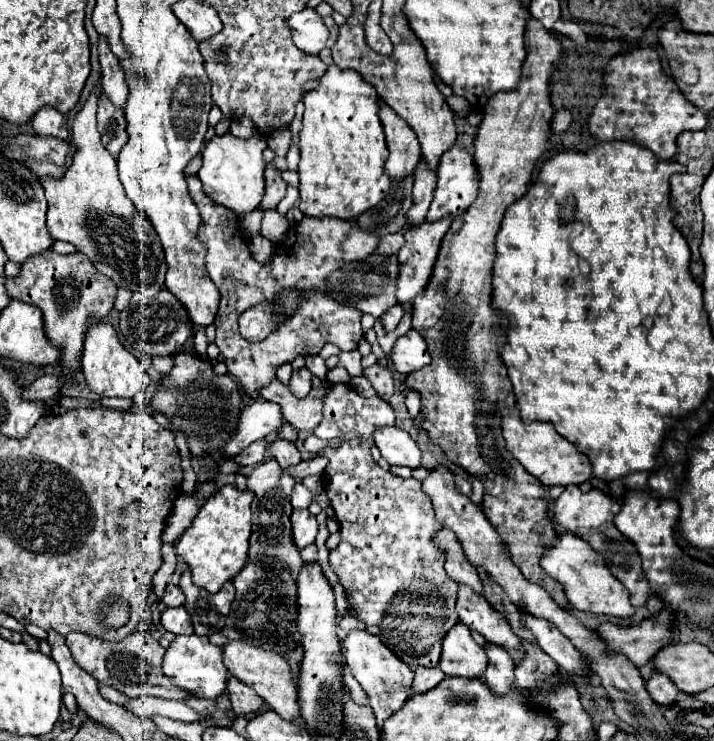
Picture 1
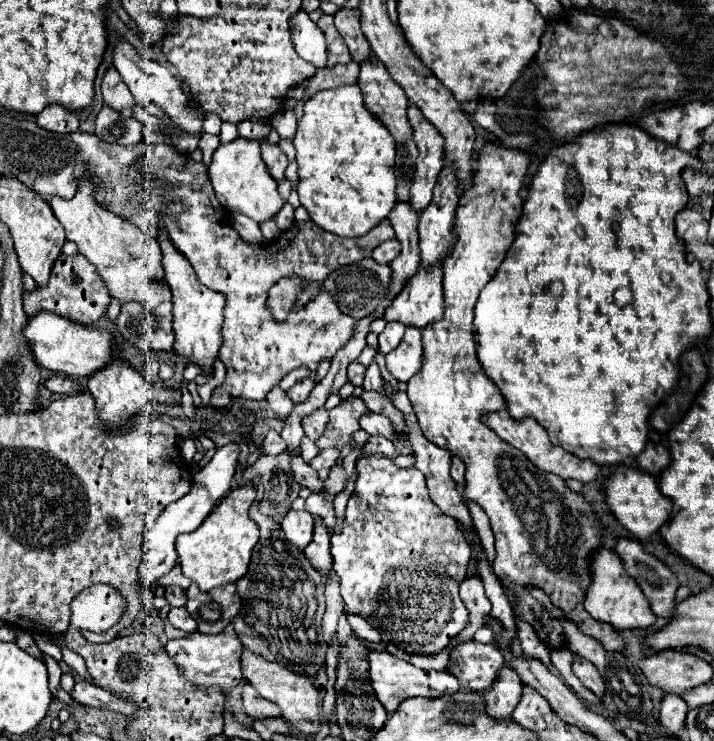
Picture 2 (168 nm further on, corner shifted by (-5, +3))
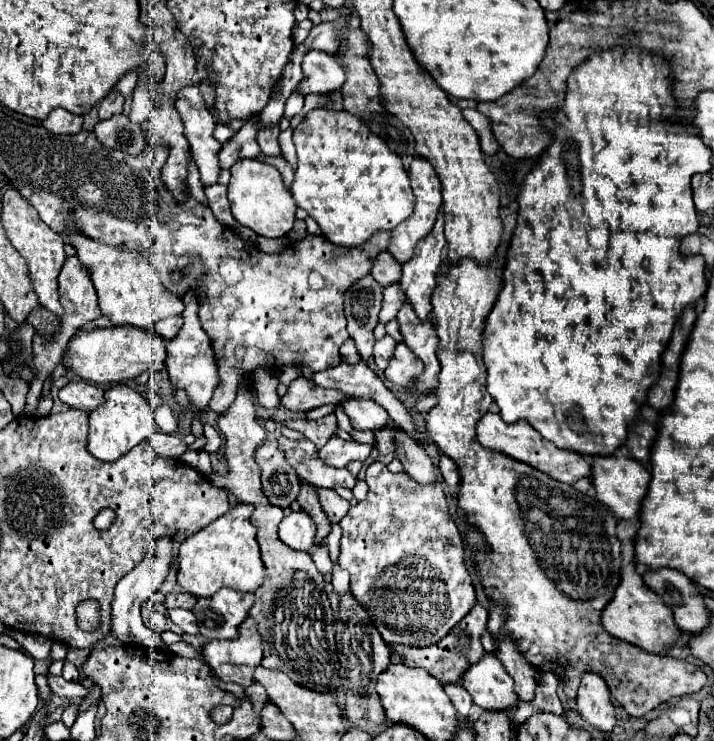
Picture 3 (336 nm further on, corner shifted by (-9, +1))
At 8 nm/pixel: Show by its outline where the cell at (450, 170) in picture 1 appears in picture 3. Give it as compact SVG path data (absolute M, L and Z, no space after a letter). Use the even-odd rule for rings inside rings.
M440 210L438 220L432 232L416 244L414 256L402 266L402 280L400 290L406 296L406 302L412 306L416 316L424 322L432 310L430 296L436 288L438 270L442 266L442 250L446 246L444 238L444 212Z

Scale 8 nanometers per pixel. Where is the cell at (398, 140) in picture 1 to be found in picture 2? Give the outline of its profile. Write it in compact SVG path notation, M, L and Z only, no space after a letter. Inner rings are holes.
M366 60L360 68L358 86L364 96L366 108L388 128L398 144L412 140L412 126L406 118L408 98L400 84L386 72L380 60Z

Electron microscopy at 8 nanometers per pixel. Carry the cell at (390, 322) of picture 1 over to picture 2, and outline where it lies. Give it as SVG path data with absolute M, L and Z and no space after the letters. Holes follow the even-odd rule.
M388 322L386 328L384 328L384 332L378 336L378 348L380 348L380 352L388 354L390 350L394 350L400 344L400 340L402 340L404 330L406 330L404 324L400 324L400 322Z

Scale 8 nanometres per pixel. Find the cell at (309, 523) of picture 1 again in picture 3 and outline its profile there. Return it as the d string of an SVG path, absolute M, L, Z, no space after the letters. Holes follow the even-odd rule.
M304 510L290 512L280 522L278 536L292 550L310 552L310 548L316 544L316 540L314 540L314 536L316 536L316 524L312 522L312 518L308 514L304 514Z

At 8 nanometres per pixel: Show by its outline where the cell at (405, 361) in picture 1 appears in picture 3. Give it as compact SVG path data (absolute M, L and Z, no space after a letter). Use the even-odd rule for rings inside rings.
M400 342L396 346L394 356L390 358L390 364L384 376L396 386L410 386L414 376L418 376L422 370L424 370L424 364L420 362L420 358L416 358L416 354L412 354L412 350L408 350L404 342Z

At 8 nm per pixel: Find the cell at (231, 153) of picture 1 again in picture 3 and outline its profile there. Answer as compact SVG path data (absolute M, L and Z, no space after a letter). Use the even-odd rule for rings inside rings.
M256 158L238 160L230 172L232 172L232 178L228 184L228 200L230 200L232 216L242 226L248 226L250 230L254 230L258 236L266 236L266 238L286 236L294 226L294 220L296 220L294 214L298 206L290 190L282 184L280 172L274 166L264 164Z

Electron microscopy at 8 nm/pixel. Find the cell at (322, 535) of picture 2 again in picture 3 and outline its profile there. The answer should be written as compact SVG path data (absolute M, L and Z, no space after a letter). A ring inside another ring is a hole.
M302 480L302 486L300 486L300 492L298 492L298 498L296 498L296 500L298 500L298 504L302 506L302 510L304 510L306 514L310 514L312 520L316 522L316 526L318 526L316 542L318 542L318 544L324 542L326 536L328 536L328 532L330 532L330 522L328 522L322 506L320 506L320 500L318 500L318 494L316 494L314 486Z

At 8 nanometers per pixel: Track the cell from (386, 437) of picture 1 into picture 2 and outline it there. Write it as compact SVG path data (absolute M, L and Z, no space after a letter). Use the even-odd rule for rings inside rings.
M370 414L370 416L362 416L360 418L360 426L362 430L366 430L368 434L378 434L378 436L384 436L388 440L400 440L400 436L396 436L396 432L392 432L392 422L382 416L382 414Z

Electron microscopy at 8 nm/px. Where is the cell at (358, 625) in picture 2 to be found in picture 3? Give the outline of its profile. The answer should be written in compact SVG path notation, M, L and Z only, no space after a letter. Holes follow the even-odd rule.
M476 604L470 610L468 618L464 618L464 622L460 622L460 626L456 626L456 630L452 630L452 634L448 634L448 638L444 638L444 642L436 642L436 646L424 646L420 650L416 650L416 646L394 646L394 652L398 652L402 656L406 666L424 668L434 678L438 678L442 684L460 682L462 676L466 674L468 666L472 666L474 662L480 662L480 658L484 656L480 636L486 630L486 624L488 624L488 612L480 604Z

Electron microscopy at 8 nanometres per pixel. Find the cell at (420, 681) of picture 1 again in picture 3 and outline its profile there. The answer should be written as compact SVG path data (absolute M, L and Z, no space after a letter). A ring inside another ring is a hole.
M448 684L448 686L444 686L444 690L450 696L450 700L452 700L454 708L458 710L458 714L462 718L466 718L468 716L468 710L472 706L472 696L462 688L462 684Z

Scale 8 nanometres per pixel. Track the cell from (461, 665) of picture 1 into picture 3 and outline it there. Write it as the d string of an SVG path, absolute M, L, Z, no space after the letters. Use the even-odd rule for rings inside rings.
M486 654L478 664L470 666L462 686L482 710L512 710L518 704L514 682L494 654Z

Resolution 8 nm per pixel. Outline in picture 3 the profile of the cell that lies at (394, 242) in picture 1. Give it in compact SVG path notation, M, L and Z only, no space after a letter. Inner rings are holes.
M382 252L372 266L372 278L382 288L388 288L390 284L400 282L400 270L402 270L402 266L388 252Z

